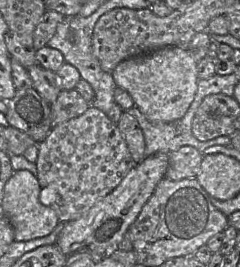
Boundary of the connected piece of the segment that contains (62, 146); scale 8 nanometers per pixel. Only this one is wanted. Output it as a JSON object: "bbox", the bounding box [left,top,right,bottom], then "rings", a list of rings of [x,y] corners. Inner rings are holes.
{"bbox":[37,105,137,223],"rings":[[[92,105],[82,115],[53,127],[38,147],[37,179],[41,189],[47,191],[50,207],[63,223],[86,214],[137,164],[117,125]]]}

